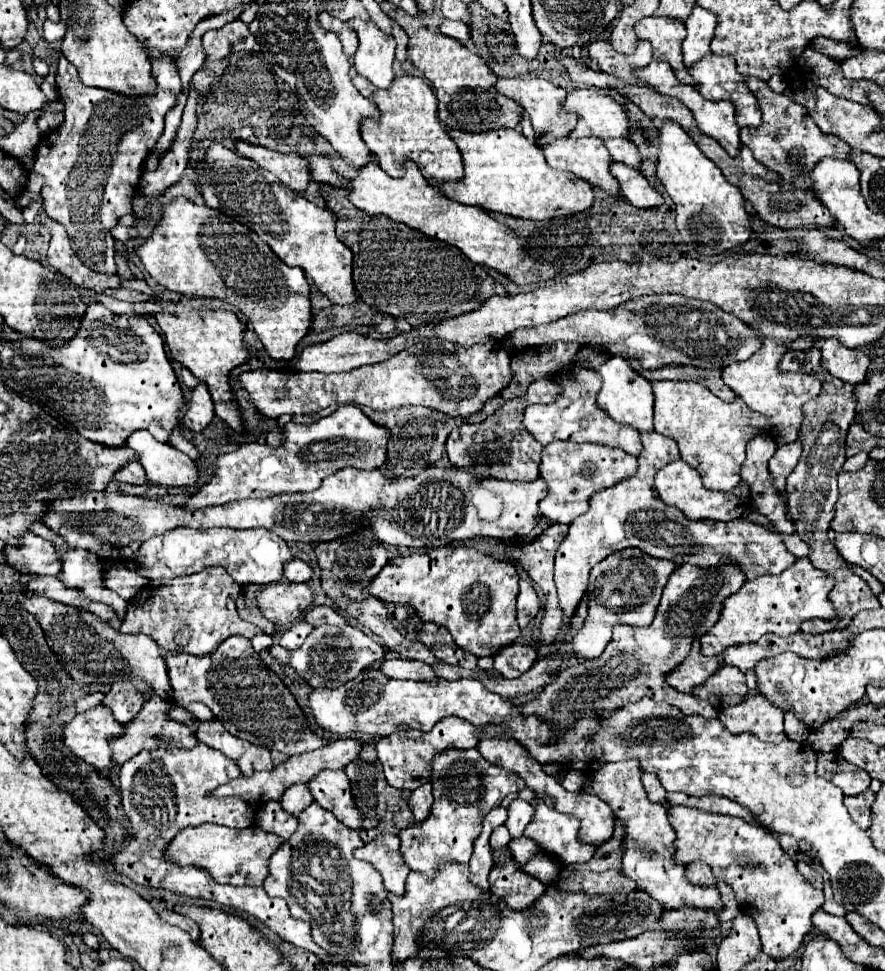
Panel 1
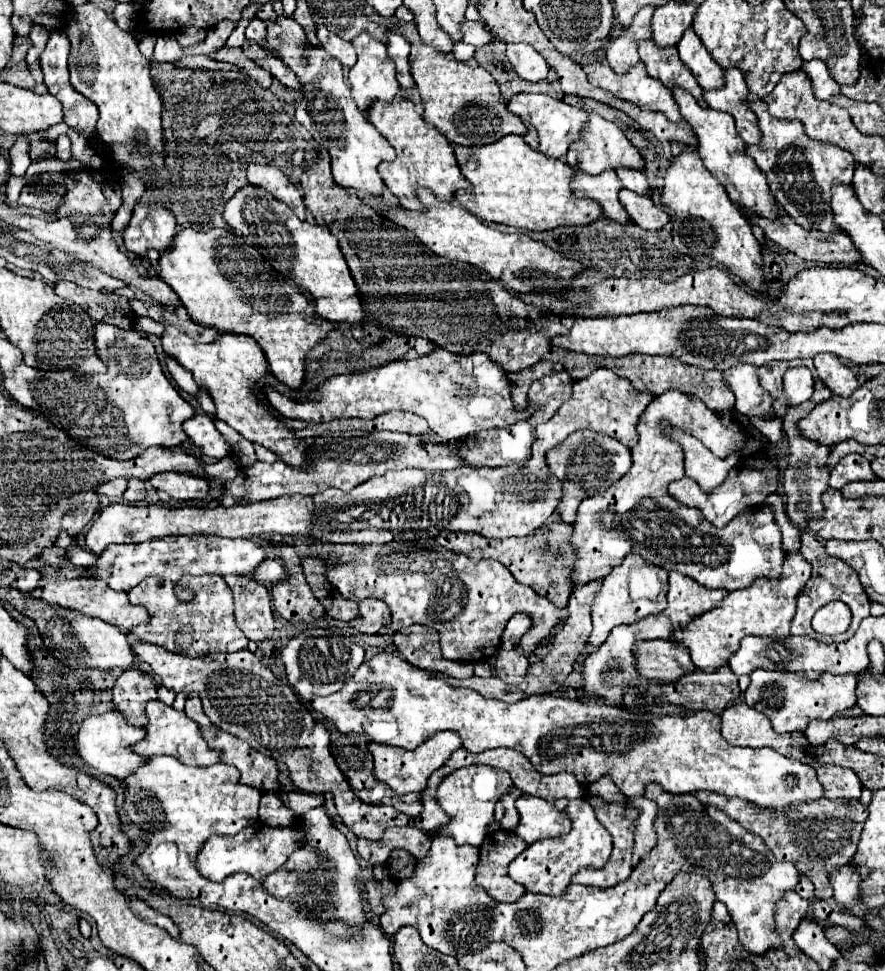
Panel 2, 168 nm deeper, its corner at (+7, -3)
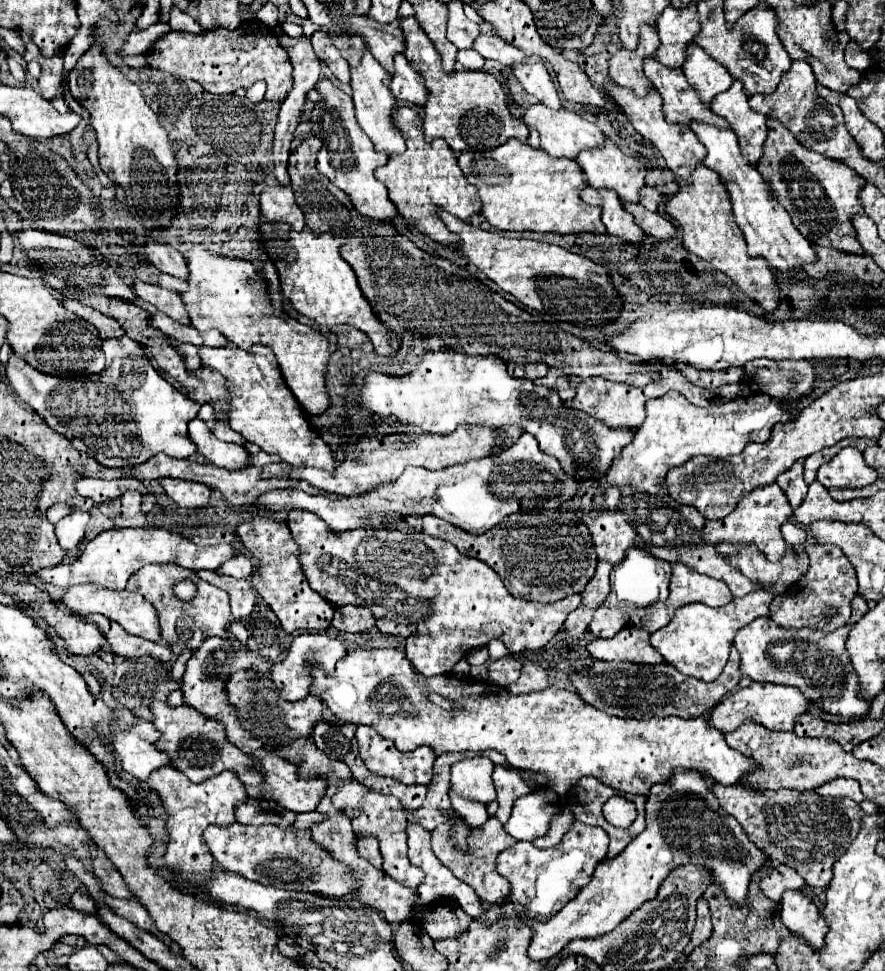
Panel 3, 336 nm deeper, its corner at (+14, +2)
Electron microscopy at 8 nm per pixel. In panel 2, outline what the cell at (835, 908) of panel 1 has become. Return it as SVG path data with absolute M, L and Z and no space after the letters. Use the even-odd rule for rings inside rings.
M707 790L695 792L693 796L697 796L703 804L717 806L735 822L739 822L753 834L759 834L777 860L791 862L799 870L799 874L805 874L815 884L815 898L819 900L829 900L833 896L829 876L833 870L851 862L853 854L857 852L863 824L867 820L867 807L859 800L821 798L815 802L811 800L811 802L801 802L799 806L791 806L787 814L777 816L773 810L763 810L753 802L743 802L741 798L727 798Z

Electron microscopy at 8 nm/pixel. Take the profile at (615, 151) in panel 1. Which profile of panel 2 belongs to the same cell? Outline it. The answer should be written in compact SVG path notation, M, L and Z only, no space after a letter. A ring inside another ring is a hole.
M617 170L617 176L627 190L633 190L635 194L643 194L643 196L651 194L645 174L639 174L639 172L633 172L633 170Z

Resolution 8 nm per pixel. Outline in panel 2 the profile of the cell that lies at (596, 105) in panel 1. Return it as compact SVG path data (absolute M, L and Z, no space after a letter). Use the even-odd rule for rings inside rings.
M595 112L589 116L589 124L585 126L581 140L573 142L567 152L567 162L587 174L601 174L601 170L617 170L617 168L629 168L629 170L643 170L645 162L635 146L625 138L621 128L615 122L609 122Z

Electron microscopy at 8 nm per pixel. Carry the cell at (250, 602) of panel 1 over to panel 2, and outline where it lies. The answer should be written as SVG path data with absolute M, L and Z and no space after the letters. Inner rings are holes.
M223 578L235 596L235 620L249 640L269 640L273 634L273 612L269 590L249 578Z

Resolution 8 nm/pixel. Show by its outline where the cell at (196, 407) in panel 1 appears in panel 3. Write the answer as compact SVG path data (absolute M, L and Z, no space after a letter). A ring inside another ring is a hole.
M192 419L188 423L190 439L208 461L224 469L242 469L248 463L248 451L242 445L220 441L202 419Z

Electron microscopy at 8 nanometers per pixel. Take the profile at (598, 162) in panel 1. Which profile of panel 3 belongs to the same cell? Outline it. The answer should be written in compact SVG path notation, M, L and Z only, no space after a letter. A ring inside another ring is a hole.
M586 185L580 191L580 197L590 205L602 207L602 223L606 225L608 233L620 237L624 243L640 243L644 239L642 229L634 223L634 217L624 211L614 189L596 189Z

